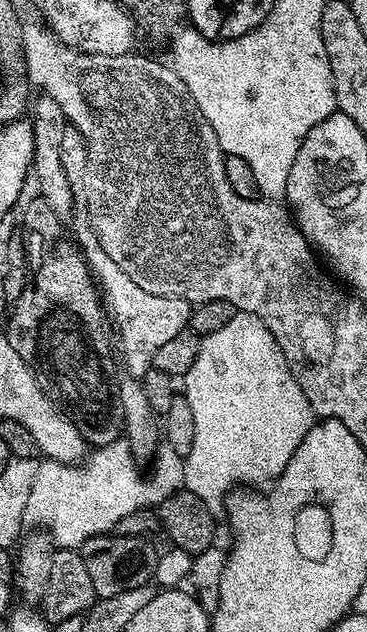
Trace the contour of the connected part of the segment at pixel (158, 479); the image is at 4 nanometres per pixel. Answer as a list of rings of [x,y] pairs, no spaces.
[[[123,439],[92,448],[86,459],[73,465],[40,460],[37,476],[33,479],[33,488],[29,490],[29,503],[25,503],[24,526],[38,527],[45,531],[54,539],[58,548],[79,549],[89,539],[112,532],[125,516],[148,507],[157,507],[162,501],[169,499],[169,495],[178,493],[183,488],[183,457],[177,455],[173,447],[166,443],[160,444],[153,464],[155,466],[151,469],[151,477],[143,477],[139,470],[140,462],[131,454],[130,447]]]

